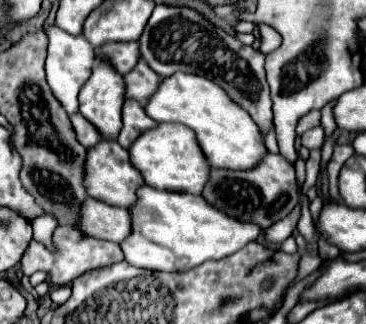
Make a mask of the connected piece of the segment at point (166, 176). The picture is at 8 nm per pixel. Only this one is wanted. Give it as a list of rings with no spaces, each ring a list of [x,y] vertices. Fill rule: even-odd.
[[[160,124],[154,130],[146,130],[128,148],[132,164],[140,170],[146,184],[156,190],[176,190],[202,194],[210,180],[210,162],[206,160],[196,134],[180,124]]]

